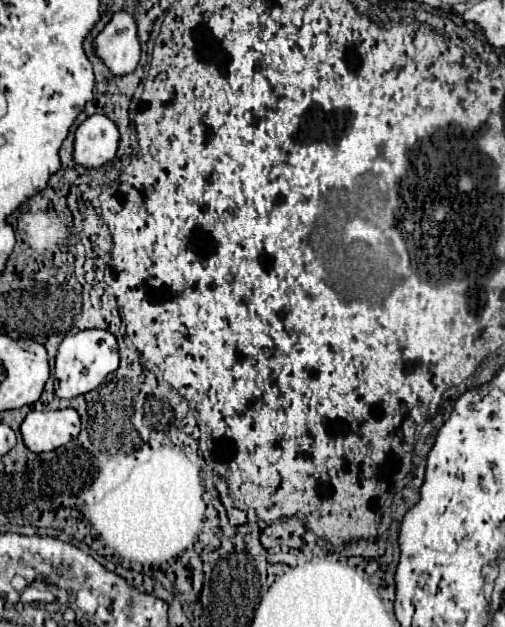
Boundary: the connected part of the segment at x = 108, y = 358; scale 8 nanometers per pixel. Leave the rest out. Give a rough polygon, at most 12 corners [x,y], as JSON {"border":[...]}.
{"border":[[103,329],[65,337],[55,395],[77,397],[119,367],[117,339]]}

